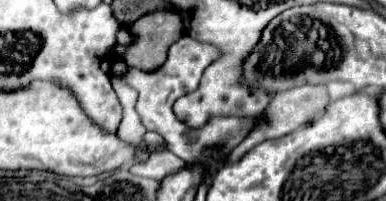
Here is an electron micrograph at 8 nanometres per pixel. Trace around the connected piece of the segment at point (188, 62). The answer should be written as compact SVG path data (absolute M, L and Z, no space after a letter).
M185 34L169 48L169 58L161 68L157 68L153 72L141 72L137 68L127 68L125 74L117 76L127 86L137 90L139 96L137 96L135 110L137 110L143 126L147 130L161 134L167 142L167 150L185 162L203 160L205 148L211 148L213 144L221 144L221 148L235 148L245 138L245 124L241 124L241 120L245 120L245 118L211 118L201 130L193 130L193 128L187 128L185 124L181 124L173 114L173 102L177 98L185 96L187 92L193 92L199 86L203 70L215 58L217 58L217 48L213 48L209 44L201 44Z

